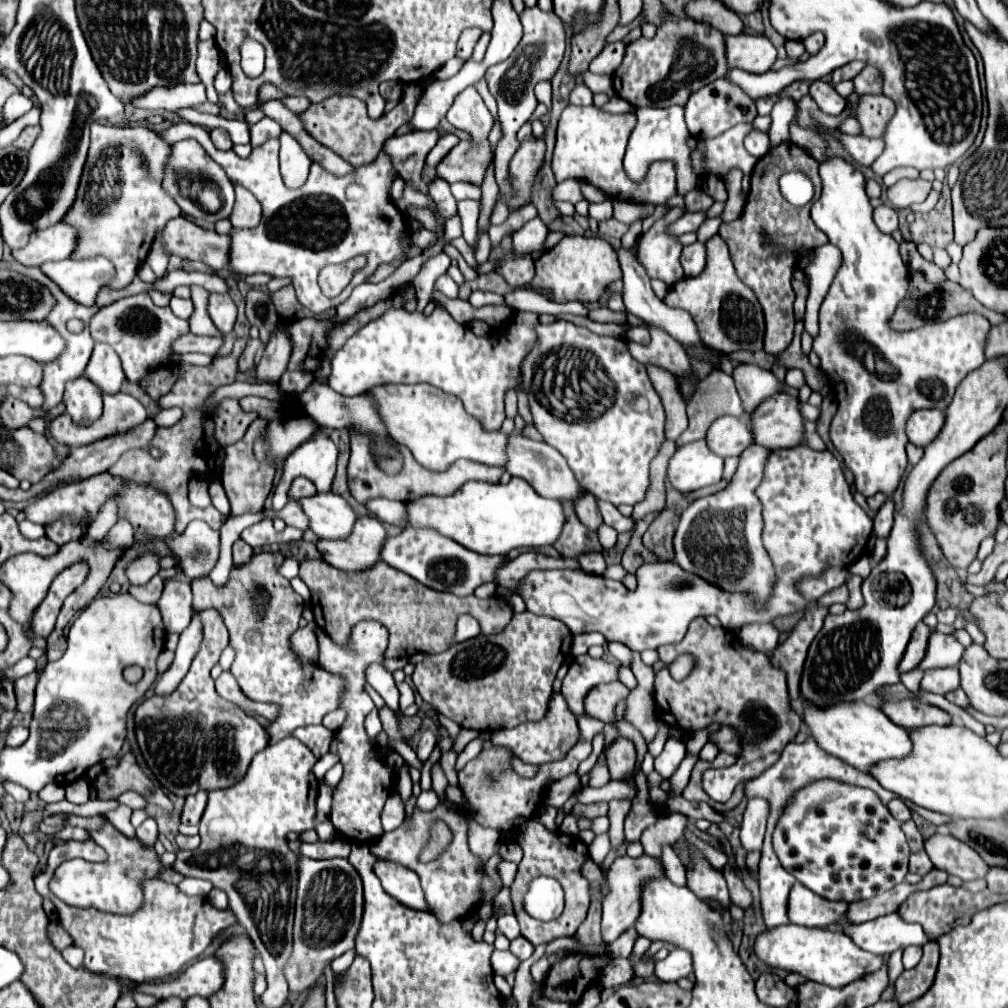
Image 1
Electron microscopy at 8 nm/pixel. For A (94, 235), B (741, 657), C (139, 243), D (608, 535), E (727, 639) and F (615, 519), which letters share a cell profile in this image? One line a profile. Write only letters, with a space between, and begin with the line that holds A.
A C
B E
D
F

